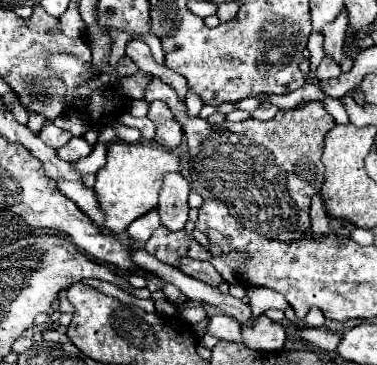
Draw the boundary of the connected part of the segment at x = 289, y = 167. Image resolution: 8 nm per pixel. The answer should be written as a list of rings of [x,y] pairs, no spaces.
[[[153,79],[145,89],[145,101],[151,103],[155,99],[165,101],[181,123],[199,183],[209,189],[215,199],[225,203],[245,229],[275,241],[293,241],[305,235],[311,227],[309,201],[323,187],[323,137],[325,131],[335,125],[321,101],[311,101],[287,113],[279,111],[279,115],[269,121],[225,121],[217,129],[207,119],[191,117],[185,103],[177,99],[177,91],[161,79]]]

